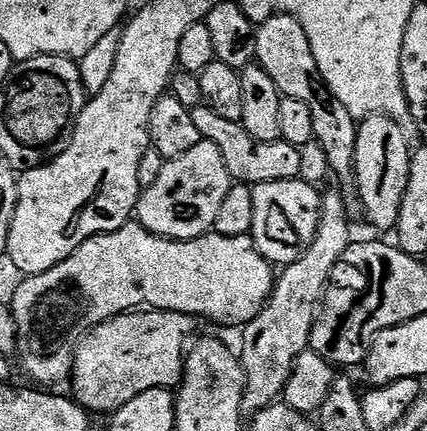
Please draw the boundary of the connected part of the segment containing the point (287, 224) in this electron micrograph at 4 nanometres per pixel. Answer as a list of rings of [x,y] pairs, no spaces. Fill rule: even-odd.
[[[296,179],[261,183],[252,188],[252,197],[253,221],[249,233],[255,239],[259,254],[275,267],[286,267],[301,259],[304,249],[313,243],[317,235],[320,190]]]

